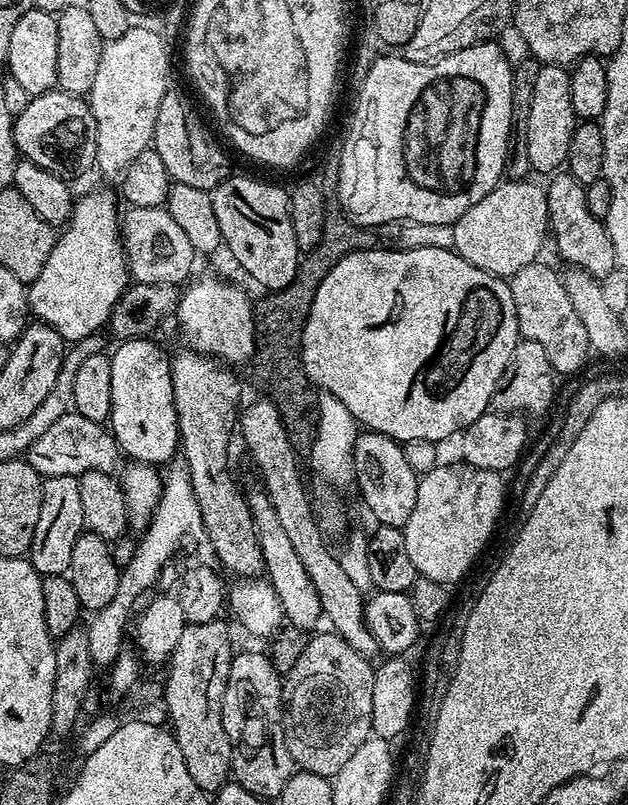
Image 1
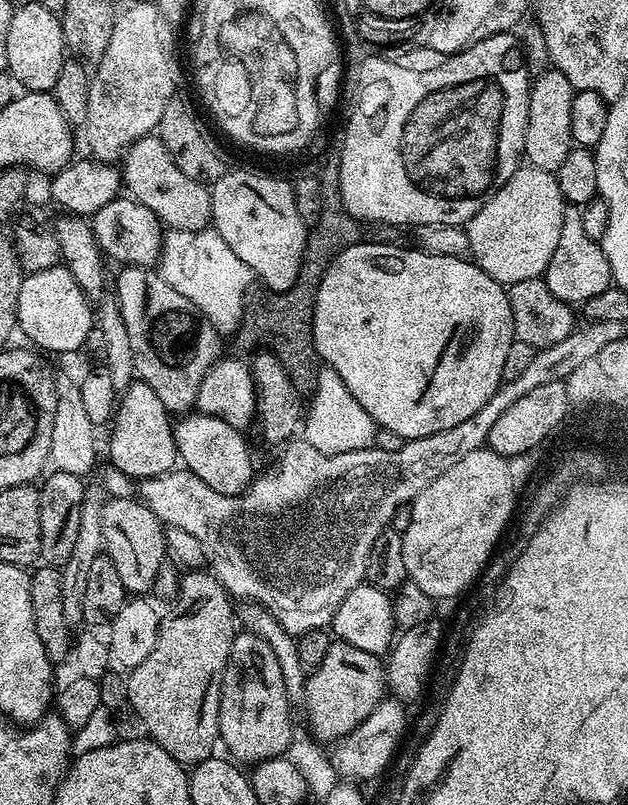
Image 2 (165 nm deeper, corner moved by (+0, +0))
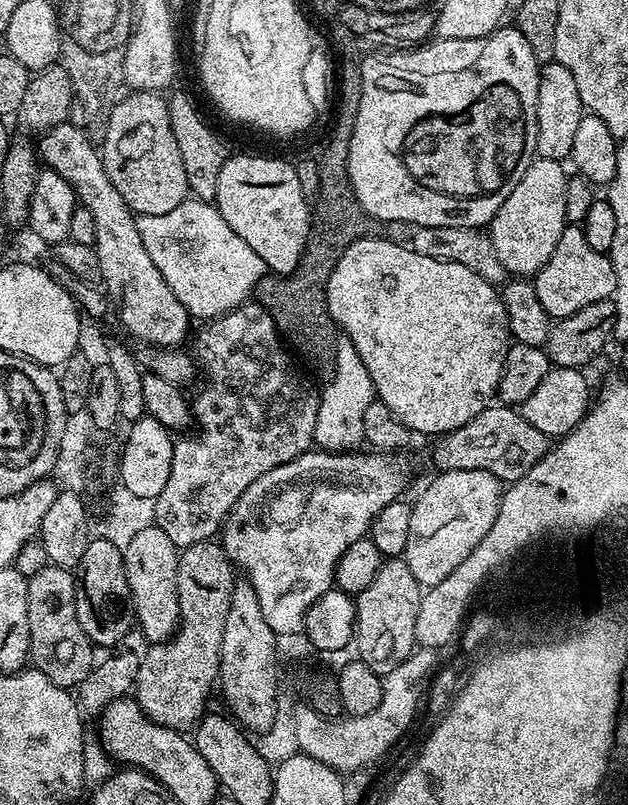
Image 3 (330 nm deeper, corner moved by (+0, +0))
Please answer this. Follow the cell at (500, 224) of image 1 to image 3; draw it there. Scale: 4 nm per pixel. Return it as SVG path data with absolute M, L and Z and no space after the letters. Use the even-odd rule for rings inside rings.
M533 160L526 174L522 174L522 182L510 190L510 198L498 206L498 214L494 214L487 233L505 273L516 278L532 278L550 262L550 254L554 254L554 246L558 246L558 238L562 238L562 230L566 227L566 186L570 176L564 173L564 167L558 160Z

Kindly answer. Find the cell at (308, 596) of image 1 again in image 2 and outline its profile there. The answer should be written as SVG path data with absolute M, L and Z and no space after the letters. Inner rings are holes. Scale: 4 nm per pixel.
M193 411L175 421L172 433L179 463L202 478L210 490L218 490L218 494L240 496L252 484L252 452L244 441L245 433L241 429L230 426L230 422L222 422L222 418Z

